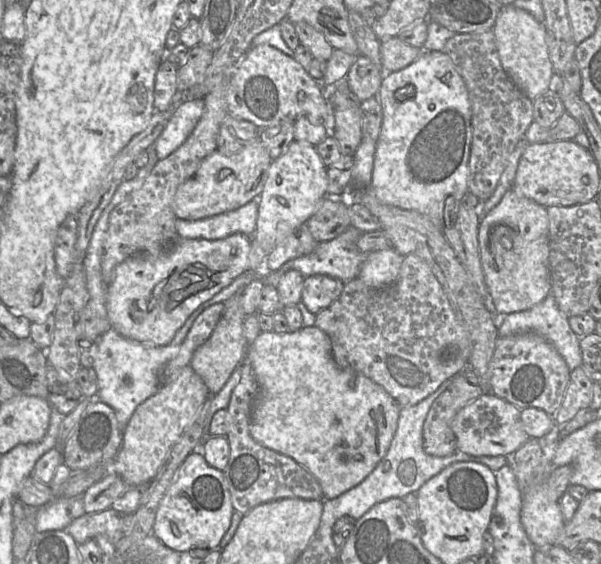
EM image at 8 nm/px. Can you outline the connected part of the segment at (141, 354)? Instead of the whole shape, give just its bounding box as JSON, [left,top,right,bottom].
[93,270,267,428]

